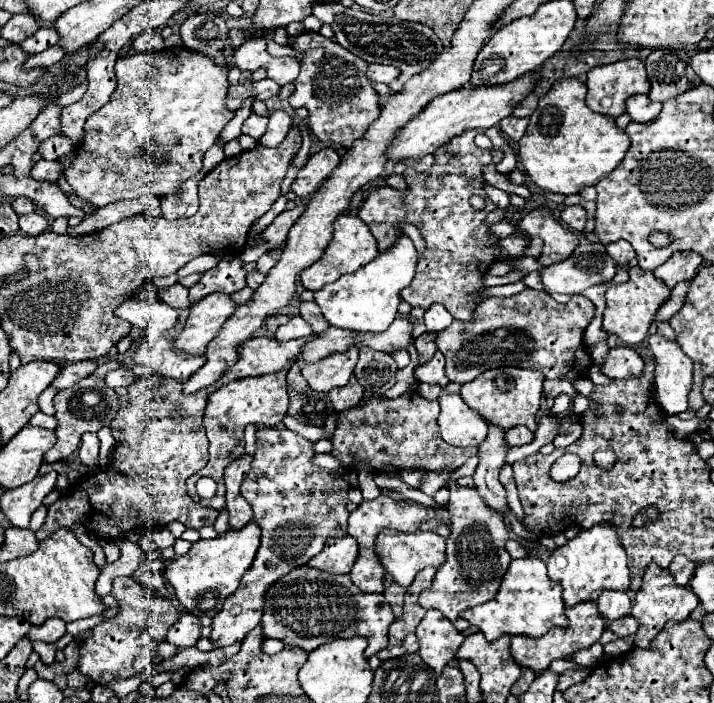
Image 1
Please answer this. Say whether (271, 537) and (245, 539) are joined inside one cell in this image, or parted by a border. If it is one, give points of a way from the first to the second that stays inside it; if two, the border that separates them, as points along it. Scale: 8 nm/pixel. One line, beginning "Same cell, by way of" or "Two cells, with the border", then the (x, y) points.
Two cells, with the border (233, 593), (240, 585), (242, 576), (252, 565), (255, 553), (257, 553), (259, 548), (259, 526), (252, 521)

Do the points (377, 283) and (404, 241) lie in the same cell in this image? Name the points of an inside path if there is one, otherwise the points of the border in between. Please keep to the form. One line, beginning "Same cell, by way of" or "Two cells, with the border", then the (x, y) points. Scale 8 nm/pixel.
Same cell, by way of (401, 266)

